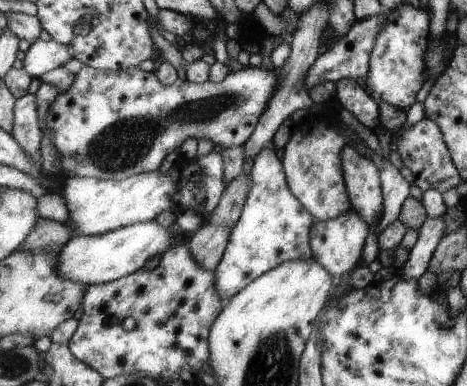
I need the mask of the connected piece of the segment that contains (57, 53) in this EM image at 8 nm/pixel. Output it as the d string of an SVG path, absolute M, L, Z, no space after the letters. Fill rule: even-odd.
M39 39L32 43L26 52L23 70L26 70L34 80L39 80L45 73L59 68L72 58L74 56L70 47L59 44L53 39L49 42Z

